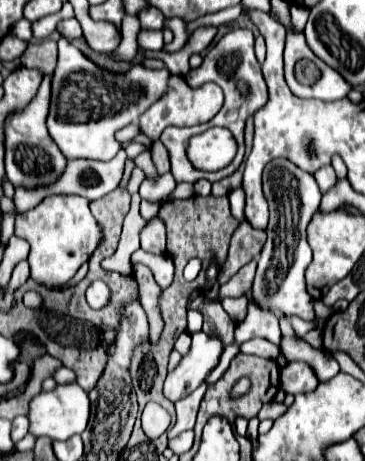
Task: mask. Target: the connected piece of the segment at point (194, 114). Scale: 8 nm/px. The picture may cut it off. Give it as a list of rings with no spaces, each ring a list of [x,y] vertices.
[[[170,77],[168,81],[168,89],[166,89],[166,95],[156,101],[142,117],[140,117],[140,127],[142,127],[142,133],[146,137],[150,137],[152,141],[156,141],[160,137],[160,133],[170,127],[170,125],[176,125],[176,127],[192,127],[200,125],[210,121],[222,107],[224,103],[224,97],[222,97],[222,91],[216,83],[206,83],[201,87],[188,87],[186,79],[184,77]]]

